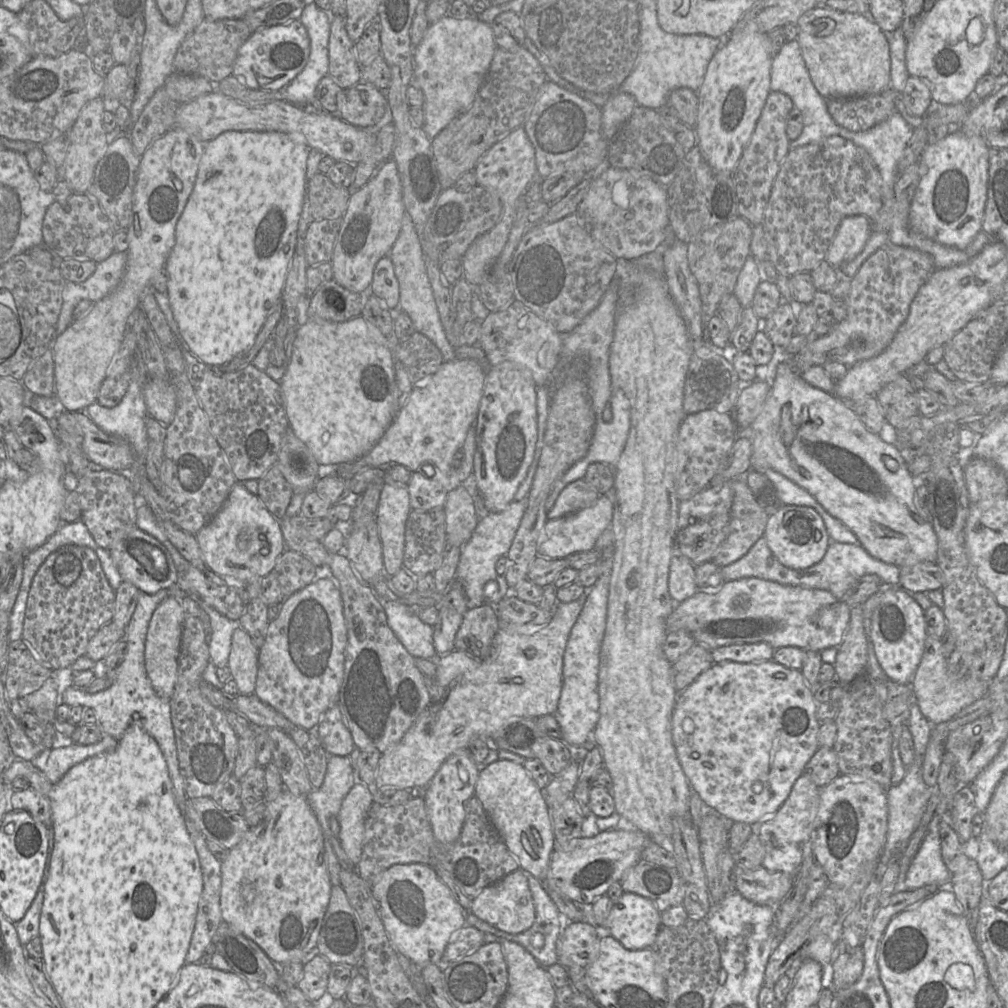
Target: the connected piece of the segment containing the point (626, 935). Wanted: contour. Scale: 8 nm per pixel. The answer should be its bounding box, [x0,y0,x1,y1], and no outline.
[598,891,661,950]

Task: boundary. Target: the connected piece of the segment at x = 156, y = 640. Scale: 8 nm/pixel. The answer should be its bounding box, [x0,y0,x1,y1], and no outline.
[144,595,182,701]

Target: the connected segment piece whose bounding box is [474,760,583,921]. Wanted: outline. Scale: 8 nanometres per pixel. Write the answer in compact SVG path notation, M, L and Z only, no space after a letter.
M497 760L479 771L474 796L482 804L508 850L517 859L520 869L530 872L544 884L559 912L571 921L583 921L580 907L553 886L545 884L551 854L555 849L555 838L542 790L523 765L509 760Z

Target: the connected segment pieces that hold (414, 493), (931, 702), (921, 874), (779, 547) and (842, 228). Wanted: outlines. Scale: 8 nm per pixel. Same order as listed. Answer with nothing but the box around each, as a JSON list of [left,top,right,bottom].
[[406,471,448,511],[911,636,990,725],[904,827,951,890],[763,505,830,569],[824,217,871,269]]

